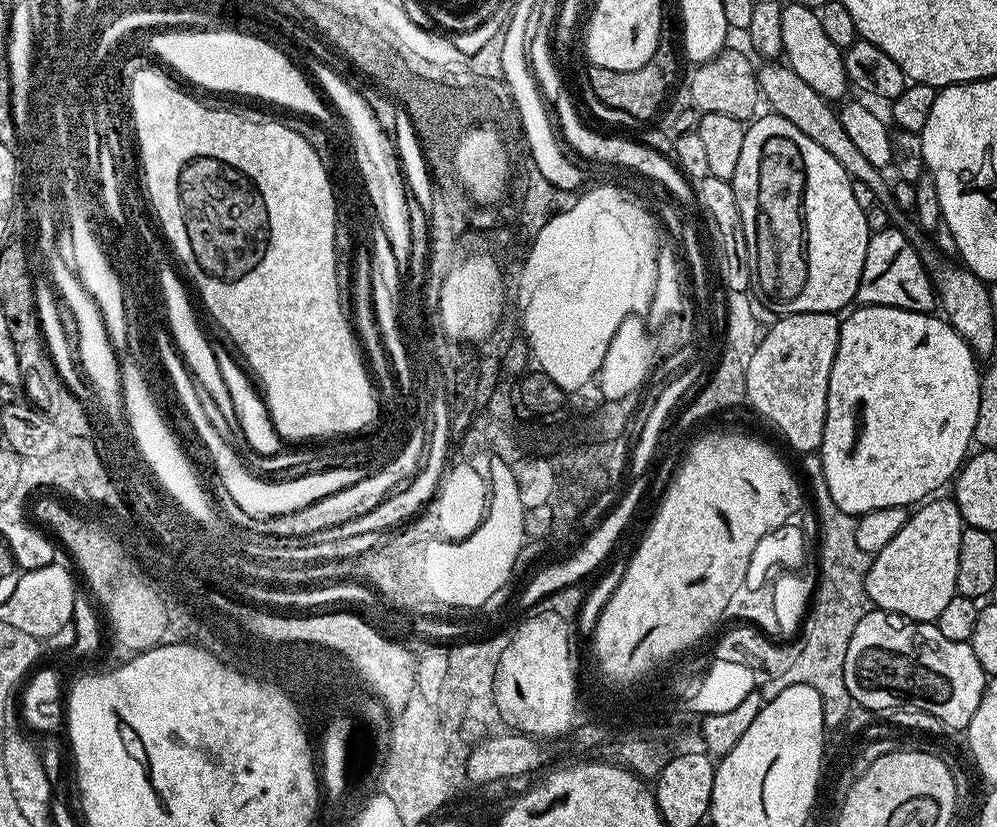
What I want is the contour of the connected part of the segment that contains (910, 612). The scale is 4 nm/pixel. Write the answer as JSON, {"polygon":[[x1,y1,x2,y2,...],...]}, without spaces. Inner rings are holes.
{"polygon":[[932,498,927,502,921,503,919,507,915,509,916,512,908,521,903,525,902,523,897,527,896,533,890,538,890,542,886,542,886,546,882,546,880,552,875,553,871,557,868,565,868,577,866,578,866,590,868,591,869,601,879,611,887,612,889,614,895,614,897,612,900,618,903,618,908,622,934,622,938,618,938,614,942,614,944,607,950,603,950,598,954,598,958,595,956,591,956,579,958,578,958,542,962,542,962,534,966,527,962,514,958,510,955,499,948,498,948,500,936,500,940,498]]}

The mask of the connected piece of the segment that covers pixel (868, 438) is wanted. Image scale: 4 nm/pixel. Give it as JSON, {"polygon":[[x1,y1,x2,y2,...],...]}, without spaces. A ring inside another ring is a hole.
{"polygon":[[866,304,856,306,843,317,838,338,838,350,834,354,834,366,830,370,830,386,826,398,826,422,818,455,822,462,822,470,826,478,826,486,830,490,830,498,843,511,851,516,863,517,863,512,880,512,883,508,904,508,907,504,919,505,927,501,944,483,951,481,960,471,970,449,973,447,972,436,977,435,976,423,980,409,981,369,976,369,976,360,972,357,973,345,970,345,951,327,948,321,936,314,911,312,890,306,874,306]]}

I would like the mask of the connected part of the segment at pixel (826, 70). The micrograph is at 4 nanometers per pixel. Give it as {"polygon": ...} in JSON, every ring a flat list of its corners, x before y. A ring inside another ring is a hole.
{"polygon":[[798,2,785,3,782,7,782,56,789,68,807,82,813,90,829,102,836,102,836,99,850,88,850,81,846,71,846,60,842,50,826,38,822,31,822,22,818,22,818,11,815,8,807,8]]}

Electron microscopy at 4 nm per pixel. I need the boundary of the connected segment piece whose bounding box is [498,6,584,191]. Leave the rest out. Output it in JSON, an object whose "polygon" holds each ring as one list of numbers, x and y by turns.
{"polygon":[[514,6,511,16,506,20,506,42,503,43,500,54,498,72,515,104,517,114,520,116,521,128,525,132,526,142,529,143,529,153,533,156,538,170,542,172,546,182,561,187,562,190,574,191,581,187,580,183,584,180,584,172,575,164,577,161,566,151,565,145,554,127,553,118,551,120,548,117,549,105,532,75,532,68,527,57,530,36,520,36,520,24,524,24,524,12,520,12,520,8]]}

